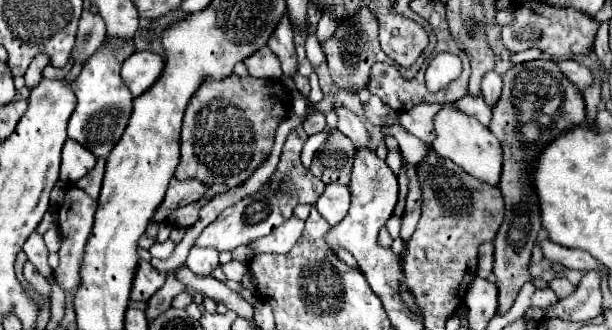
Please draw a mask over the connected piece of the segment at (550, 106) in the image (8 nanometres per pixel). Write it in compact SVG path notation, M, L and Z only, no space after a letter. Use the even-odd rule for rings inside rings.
M534 60L516 64L504 76L502 96L494 108L490 130L502 140L504 168L500 178L500 190L506 204L502 226L494 238L494 274L498 278L498 314L512 308L522 284L530 282L528 272L534 240L542 228L540 204L536 188L532 186L532 170L540 152L562 132L568 132L584 124L584 100L576 86L566 80L560 68L552 60Z

